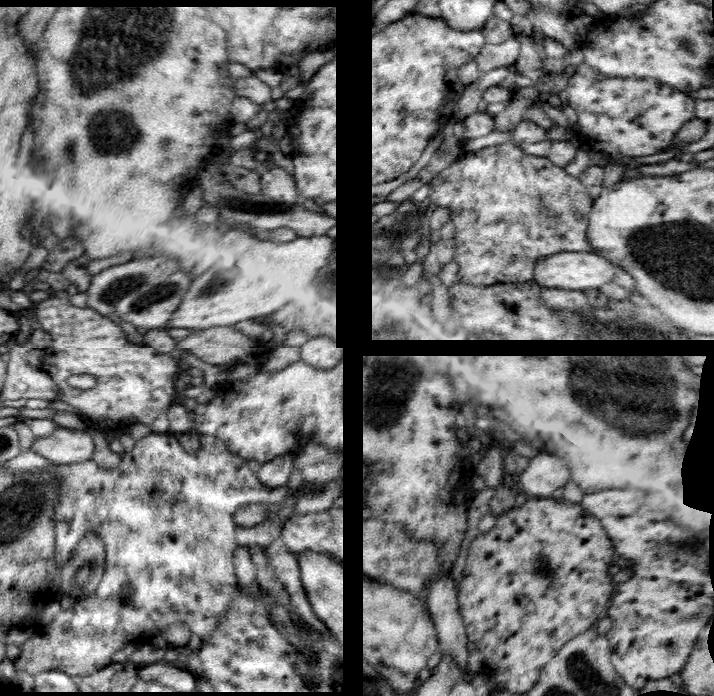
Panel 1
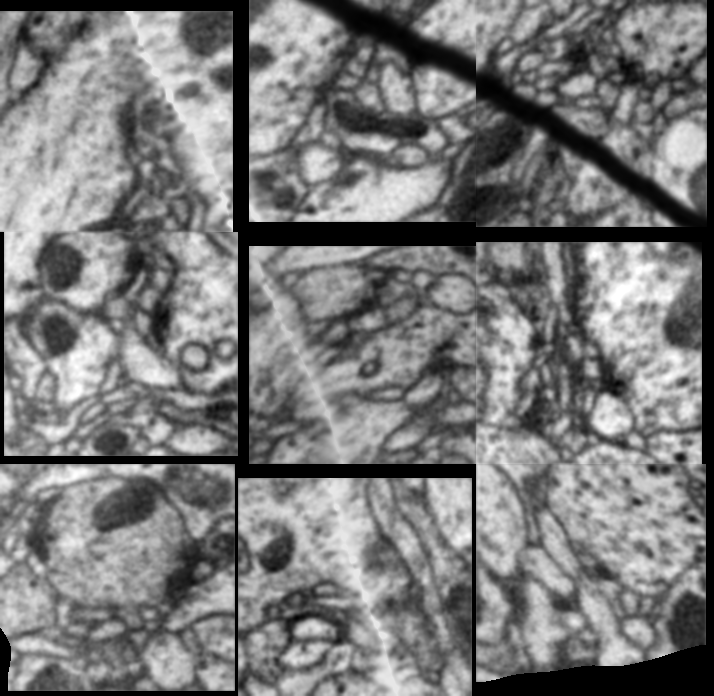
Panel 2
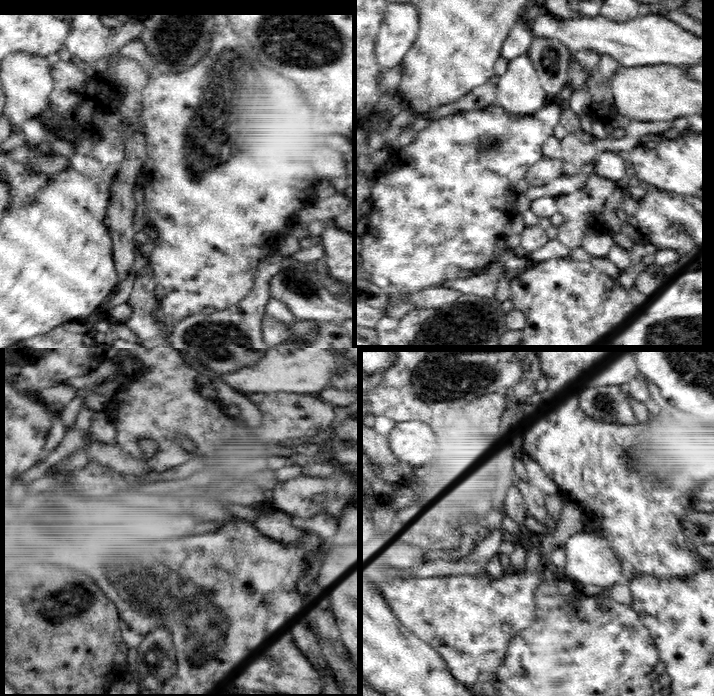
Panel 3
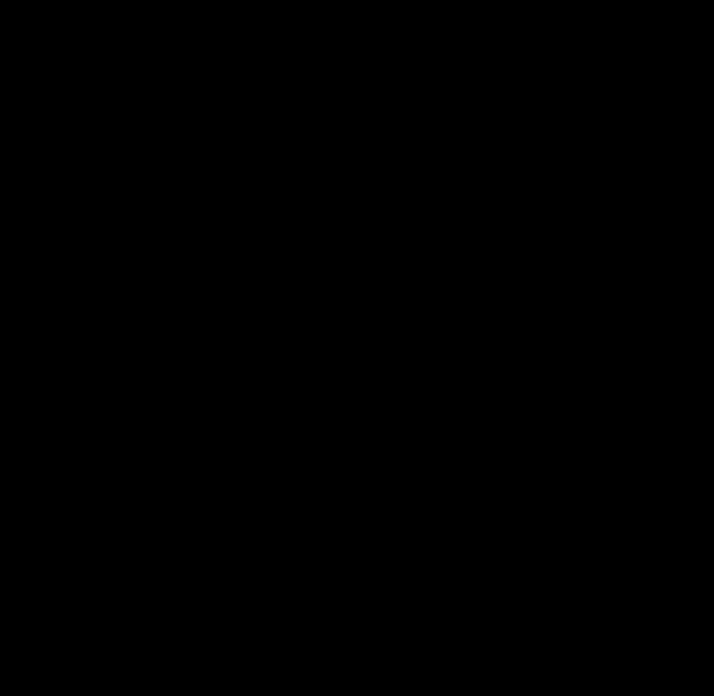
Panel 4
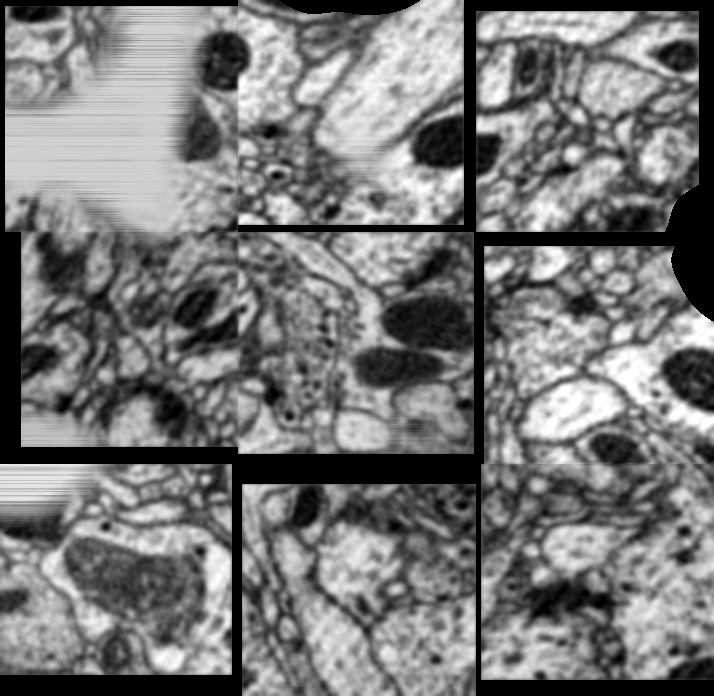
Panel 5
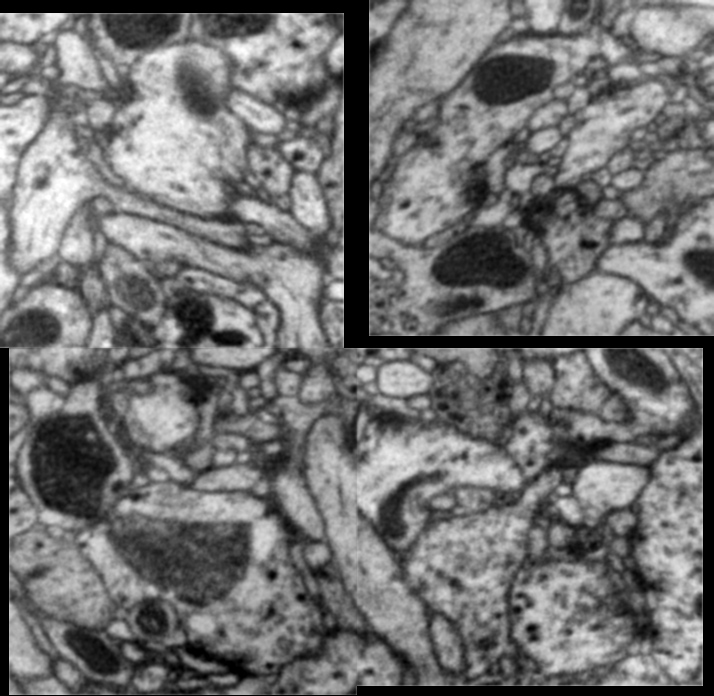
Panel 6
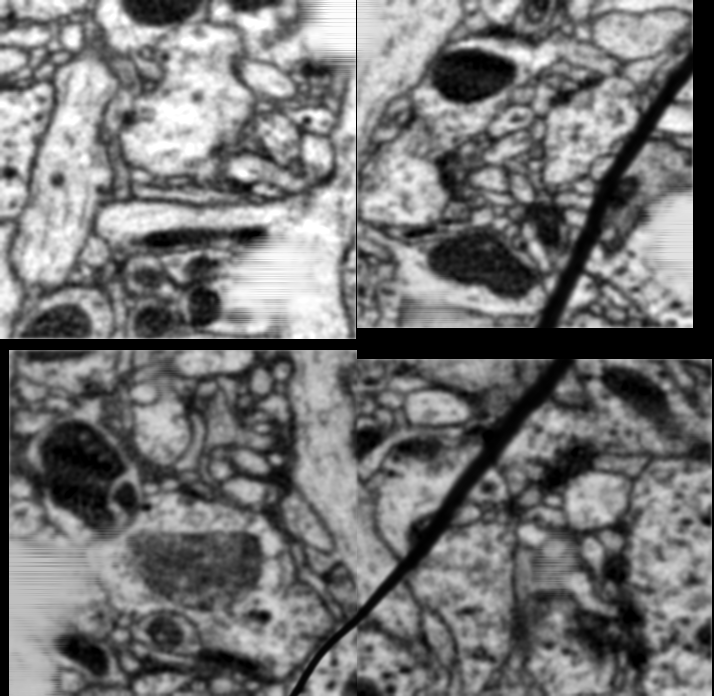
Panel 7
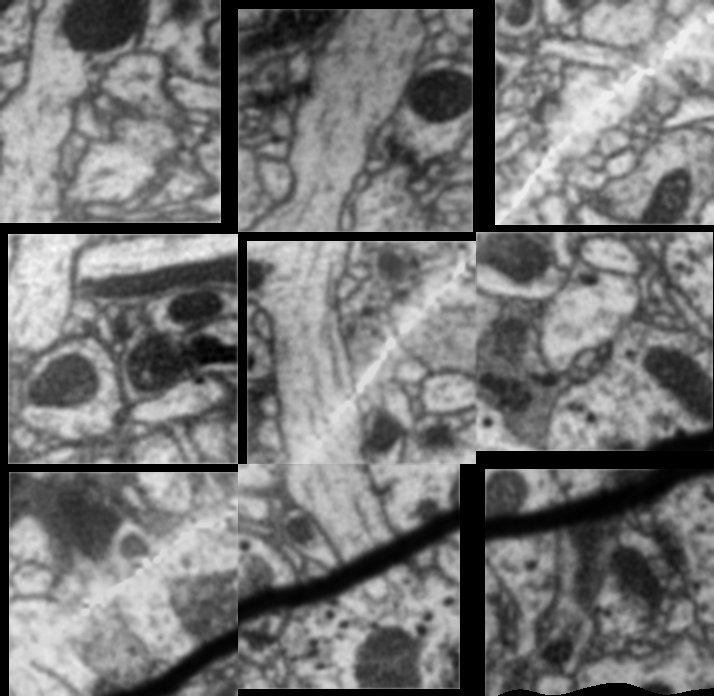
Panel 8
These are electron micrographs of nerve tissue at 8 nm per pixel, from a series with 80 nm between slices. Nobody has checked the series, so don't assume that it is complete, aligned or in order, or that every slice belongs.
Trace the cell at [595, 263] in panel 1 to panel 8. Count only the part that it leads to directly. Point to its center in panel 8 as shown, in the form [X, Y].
[586, 314]

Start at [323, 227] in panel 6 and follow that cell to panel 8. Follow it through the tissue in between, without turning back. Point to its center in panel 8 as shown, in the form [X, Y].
[275, 175]

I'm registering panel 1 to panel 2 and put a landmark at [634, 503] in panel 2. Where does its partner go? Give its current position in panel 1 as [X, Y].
[543, 583]

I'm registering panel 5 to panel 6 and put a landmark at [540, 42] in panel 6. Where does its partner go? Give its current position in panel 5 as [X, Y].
[488, 117]

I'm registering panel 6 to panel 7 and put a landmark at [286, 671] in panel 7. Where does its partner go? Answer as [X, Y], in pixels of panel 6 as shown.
[266, 664]

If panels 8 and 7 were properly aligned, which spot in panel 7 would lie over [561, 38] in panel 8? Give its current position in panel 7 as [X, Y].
[571, 46]

